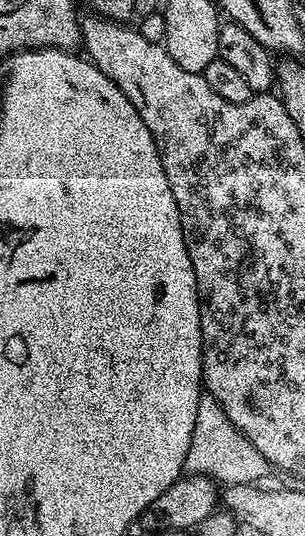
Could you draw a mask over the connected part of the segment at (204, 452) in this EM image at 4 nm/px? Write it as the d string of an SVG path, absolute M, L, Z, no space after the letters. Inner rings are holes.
M203 394L199 401L198 414L195 415L194 435L191 436L190 450L187 451L185 470L197 476L211 477L227 486L257 484L270 471L270 466L264 456L252 453L253 451L253 444L229 419L225 409L212 396Z

